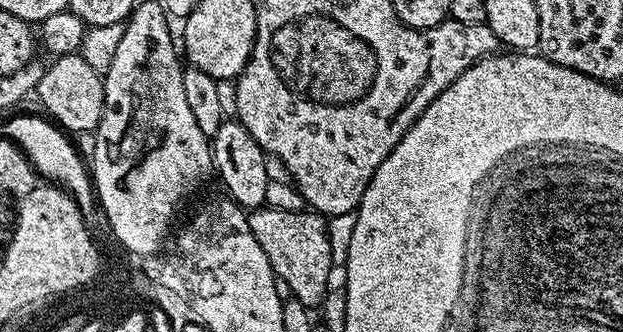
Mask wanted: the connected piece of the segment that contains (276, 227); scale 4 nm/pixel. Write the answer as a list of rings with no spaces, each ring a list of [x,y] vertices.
[[[263,205],[249,212],[250,228],[252,237],[264,249],[264,257],[272,265],[275,276],[280,280],[281,286],[290,290],[289,294],[298,299],[308,309],[315,309],[322,303],[326,290],[330,287],[330,271],[335,270],[332,259],[332,246],[329,245],[329,233],[327,231],[327,220],[313,209],[301,209],[302,211],[285,211],[282,207],[270,207]]]

